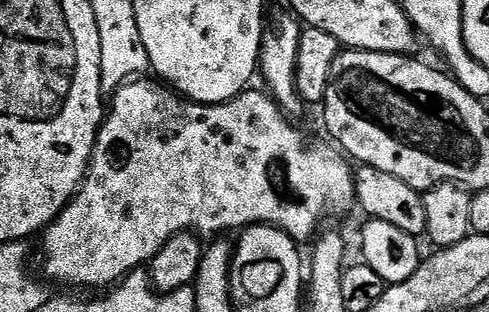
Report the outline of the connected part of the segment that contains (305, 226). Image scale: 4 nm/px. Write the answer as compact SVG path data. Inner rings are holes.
M151 77L136 78L119 88L114 95L110 96L109 110L106 112L103 123L99 126L99 136L91 154L91 166L87 169L83 186L76 191L65 210L42 232L44 273L53 282L64 283L67 287L110 289L116 283L126 279L132 271L140 270L144 265L150 264L157 252L173 236L180 235L182 231L198 233L203 237L206 235L211 235L207 237L215 237L220 233L227 233L223 231L233 230L234 227L246 229L256 225L266 225L279 228L290 239L302 241L302 239L309 238L308 240L310 240L320 230L319 222L326 215L335 215L338 211L347 211L353 207L355 203L355 171L348 156L342 150L332 146L330 142L327 142L328 144L310 143L291 124L294 122L283 114L279 104L271 98L270 94L260 91L245 90L236 99L231 99L227 103L192 103L190 99L176 93L170 86Z

